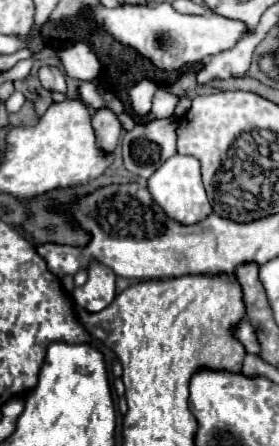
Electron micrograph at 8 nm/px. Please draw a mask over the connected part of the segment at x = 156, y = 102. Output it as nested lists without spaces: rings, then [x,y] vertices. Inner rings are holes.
[[[157,90],[153,96],[153,108],[151,108],[151,116],[153,118],[171,118],[173,110],[177,106],[177,96],[169,94],[167,90]]]

